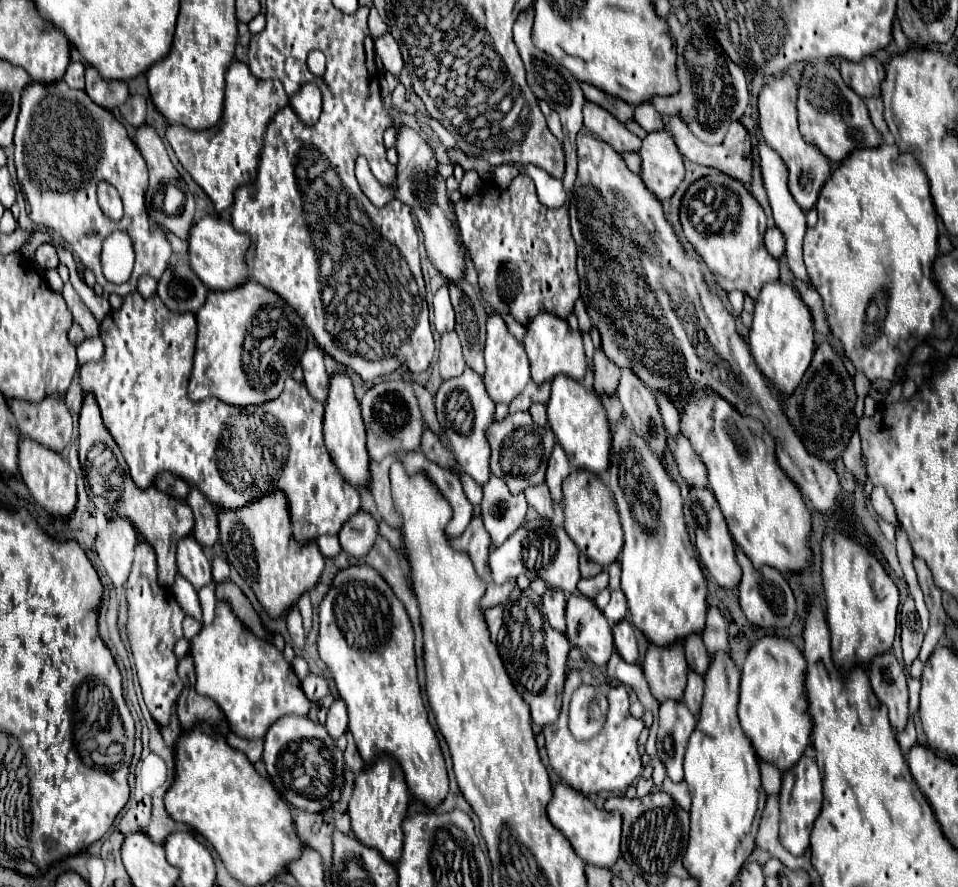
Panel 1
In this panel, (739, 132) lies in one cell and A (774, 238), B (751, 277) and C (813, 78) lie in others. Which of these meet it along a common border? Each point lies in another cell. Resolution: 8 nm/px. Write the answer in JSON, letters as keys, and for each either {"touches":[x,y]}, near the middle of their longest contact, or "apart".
{"A":"apart","B":{"touches":[734,179]},"C":"apart"}

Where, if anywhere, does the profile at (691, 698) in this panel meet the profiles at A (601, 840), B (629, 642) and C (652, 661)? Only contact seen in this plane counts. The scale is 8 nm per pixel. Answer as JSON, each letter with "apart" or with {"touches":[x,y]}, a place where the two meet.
{"A":"apart","B":"apart","C":{"touches":[685,685]}}

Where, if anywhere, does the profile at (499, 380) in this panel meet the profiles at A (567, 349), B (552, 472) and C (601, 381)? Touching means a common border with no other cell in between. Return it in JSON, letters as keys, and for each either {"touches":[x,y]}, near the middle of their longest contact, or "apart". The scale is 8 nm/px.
{"A":{"touches":[528,360]},"B":"apart","C":"apart"}

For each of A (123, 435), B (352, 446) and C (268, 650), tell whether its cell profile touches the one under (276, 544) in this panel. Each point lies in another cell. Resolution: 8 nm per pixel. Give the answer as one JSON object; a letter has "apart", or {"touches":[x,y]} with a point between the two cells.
{"A":{"touches":[286,511]},"B":"apart","C":"apart"}

